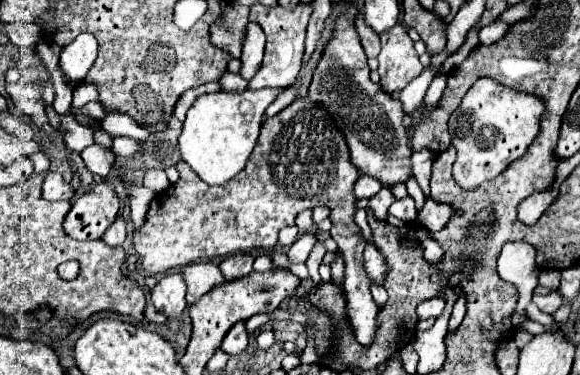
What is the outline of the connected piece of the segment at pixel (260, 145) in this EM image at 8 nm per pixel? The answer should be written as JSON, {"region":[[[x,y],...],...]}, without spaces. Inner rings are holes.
{"region":[[[309,97],[293,101],[275,117],[267,117],[261,125],[257,145],[241,173],[221,187],[203,183],[187,163],[177,163],[179,181],[151,201],[145,225],[133,233],[133,243],[141,265],[149,275],[167,273],[187,263],[229,253],[253,253],[265,249],[271,253],[279,245],[279,231],[295,225],[295,217],[317,205],[331,209],[331,237],[345,257],[343,291],[347,299],[347,315],[355,329],[357,341],[369,345],[375,333],[375,315],[379,311],[371,297],[367,271],[363,267],[365,239],[353,221],[355,195],[353,183],[359,171],[349,159],[343,133],[333,127],[333,119],[325,115]]]}

